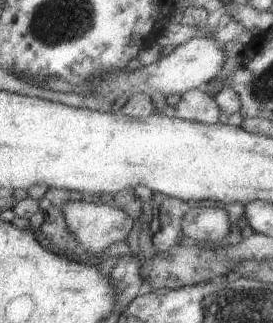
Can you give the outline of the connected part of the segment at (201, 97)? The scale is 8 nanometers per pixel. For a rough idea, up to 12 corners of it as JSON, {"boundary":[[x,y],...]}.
{"boundary":[[205,88],[188,91],[176,117],[220,124],[222,109]]}

